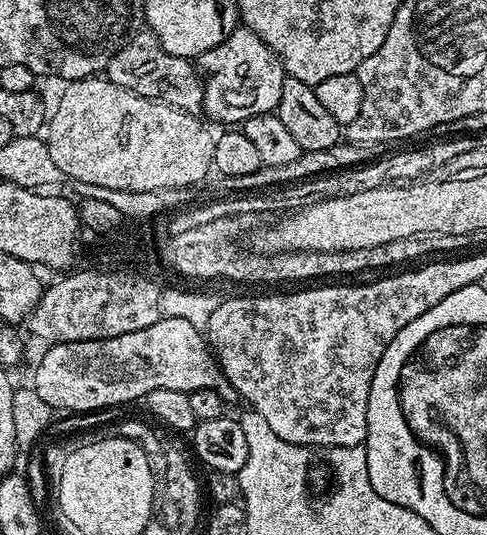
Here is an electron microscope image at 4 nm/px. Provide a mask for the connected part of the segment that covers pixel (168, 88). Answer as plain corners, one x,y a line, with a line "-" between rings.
148,29
138,31
114,54
112,61
108,61
104,75
140,97
160,99
190,115
203,114
204,79
197,66
191,60
168,53
168,49
164,49
164,45
160,45
160,41

